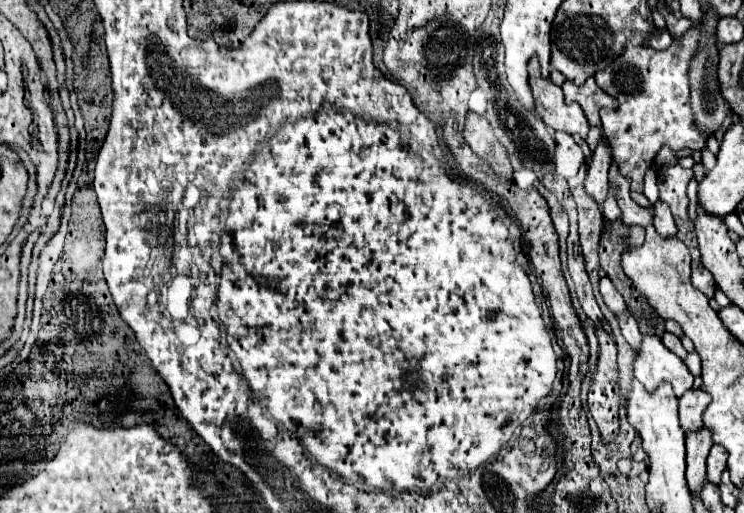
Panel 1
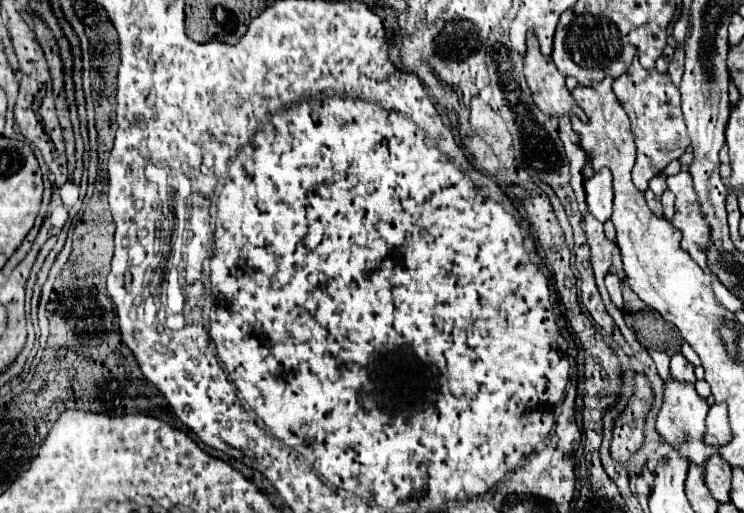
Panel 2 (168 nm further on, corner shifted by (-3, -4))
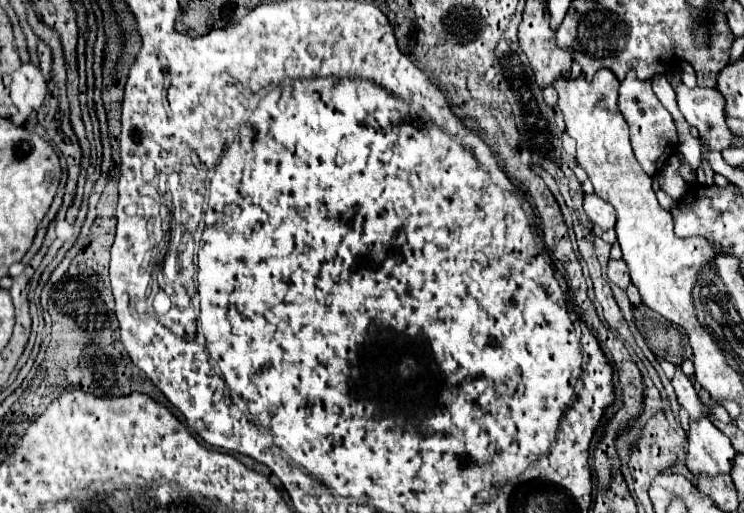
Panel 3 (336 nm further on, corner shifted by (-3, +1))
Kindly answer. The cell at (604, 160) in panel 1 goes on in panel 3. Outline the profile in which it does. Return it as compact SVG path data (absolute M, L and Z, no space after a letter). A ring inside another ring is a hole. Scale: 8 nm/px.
M597 193L585 195L583 207L585 207L585 213L591 219L591 223L595 227L599 227L601 231L615 227L615 209L607 201L603 201Z

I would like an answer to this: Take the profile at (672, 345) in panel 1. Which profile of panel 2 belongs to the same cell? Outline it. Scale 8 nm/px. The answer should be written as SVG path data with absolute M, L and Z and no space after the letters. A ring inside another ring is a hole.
M675 354L671 358L671 376L677 382L695 382L695 374L693 374L693 366L683 358L683 354Z

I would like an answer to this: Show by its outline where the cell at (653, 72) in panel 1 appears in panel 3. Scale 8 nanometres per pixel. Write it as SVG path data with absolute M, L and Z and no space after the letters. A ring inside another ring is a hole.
M633 69L627 73L627 77L623 79L619 87L619 109L631 127L631 147L635 151L635 157L641 169L647 175L657 175L665 167L669 157L673 157L679 149L679 135L677 135L677 127L671 113L661 105L661 101L653 93L651 81L637 79Z

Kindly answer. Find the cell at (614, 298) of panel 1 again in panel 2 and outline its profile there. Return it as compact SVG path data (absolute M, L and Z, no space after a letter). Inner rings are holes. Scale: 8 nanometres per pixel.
M607 274L605 276L605 286L609 290L611 300L615 302L617 308L623 308L623 298L621 298L621 280L617 274Z

